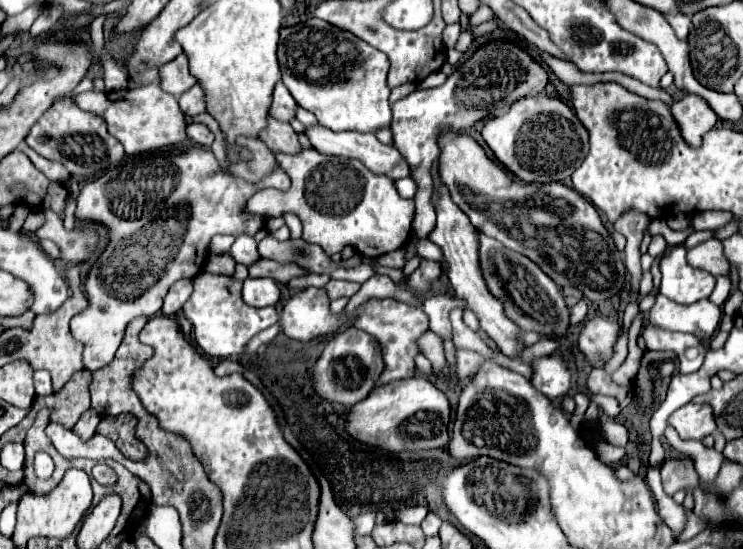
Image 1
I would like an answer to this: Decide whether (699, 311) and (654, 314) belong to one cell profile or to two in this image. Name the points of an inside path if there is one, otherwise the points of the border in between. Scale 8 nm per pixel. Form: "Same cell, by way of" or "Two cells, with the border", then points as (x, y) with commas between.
Same cell, by way of (676, 321)

